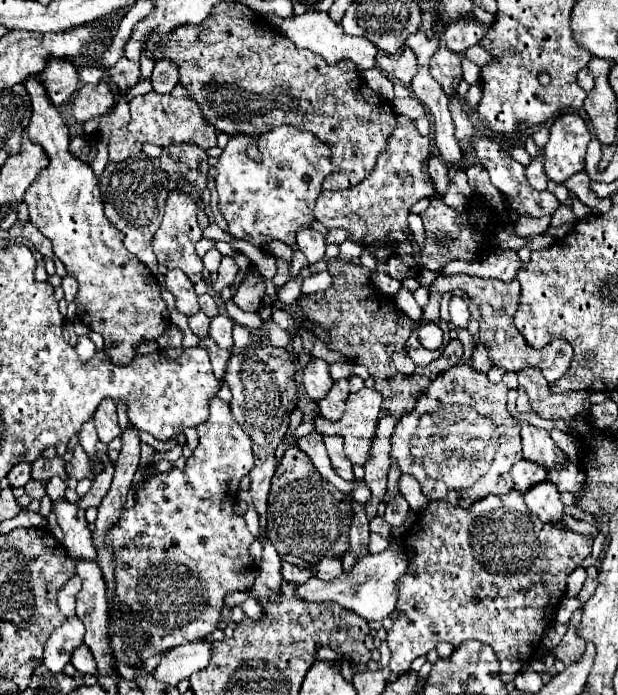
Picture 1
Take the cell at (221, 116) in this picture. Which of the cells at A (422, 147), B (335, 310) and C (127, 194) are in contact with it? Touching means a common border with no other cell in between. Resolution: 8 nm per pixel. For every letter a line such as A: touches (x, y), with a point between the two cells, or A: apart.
A: touches (373, 167)
B: apart
C: apart

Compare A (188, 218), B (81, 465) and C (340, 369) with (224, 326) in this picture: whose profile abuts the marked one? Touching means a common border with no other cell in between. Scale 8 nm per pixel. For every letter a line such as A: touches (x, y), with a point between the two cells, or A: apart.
A: apart
B: apart
C: apart

